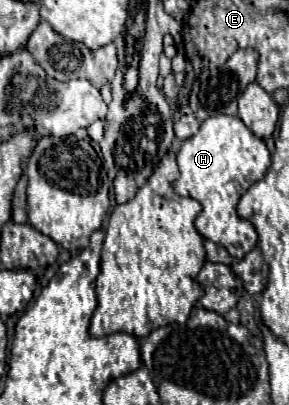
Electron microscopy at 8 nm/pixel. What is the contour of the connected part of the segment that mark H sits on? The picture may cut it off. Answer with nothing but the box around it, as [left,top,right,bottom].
[174,116,270,260]

